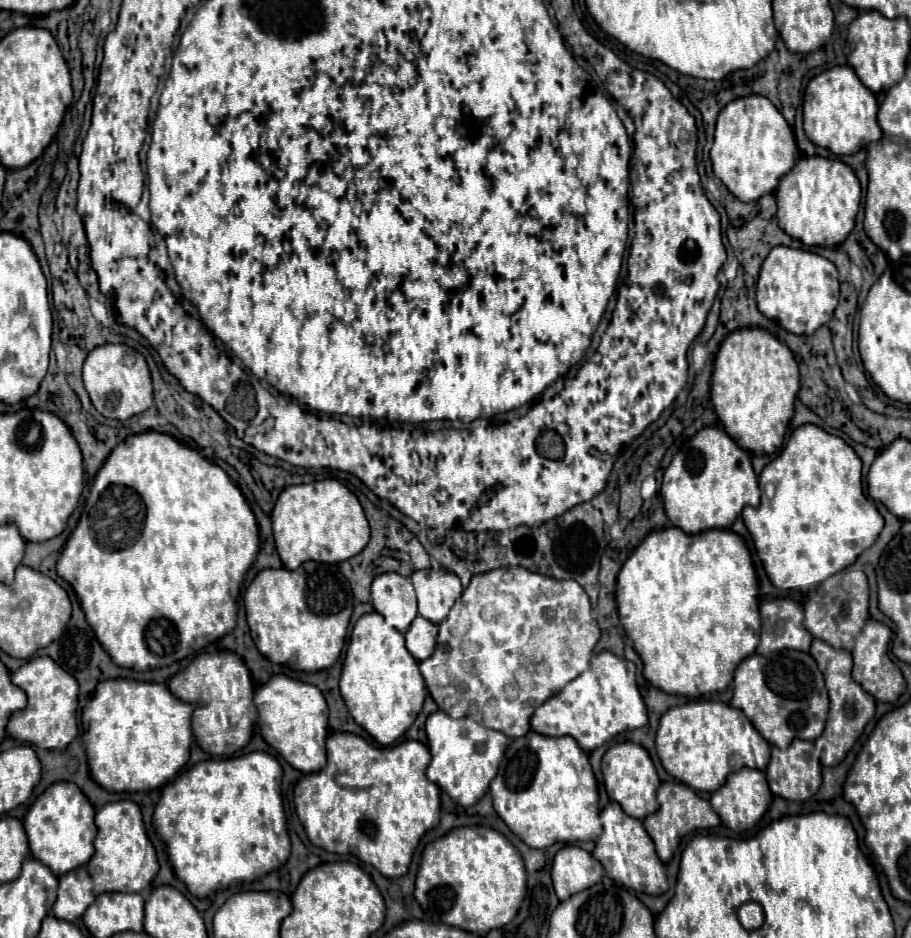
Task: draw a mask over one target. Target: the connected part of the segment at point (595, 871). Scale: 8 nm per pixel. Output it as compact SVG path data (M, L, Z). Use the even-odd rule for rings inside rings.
M576 845L562 847L552 863L552 881L560 901L600 883L602 875L602 865L594 861L588 851Z

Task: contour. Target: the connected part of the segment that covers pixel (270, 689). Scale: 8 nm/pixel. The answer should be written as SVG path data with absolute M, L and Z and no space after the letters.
M274 675L266 685L256 688L254 704L261 736L288 761L288 765L302 773L314 773L326 765L324 743L328 737L328 705L318 687L286 675Z

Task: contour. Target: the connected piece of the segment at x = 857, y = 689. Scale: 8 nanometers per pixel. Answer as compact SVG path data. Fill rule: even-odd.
M814 639L812 647L810 647L810 655L816 659L818 667L824 673L824 681L826 681L826 689L830 695L830 713L828 713L828 721L826 721L826 729L824 733L814 741L816 749L820 753L820 761L826 767L836 767L846 753L852 749L852 745L856 743L856 739L862 735L866 723L874 717L874 697L870 693L864 693L864 689L852 679L852 655L850 651L844 649L834 649L828 643Z

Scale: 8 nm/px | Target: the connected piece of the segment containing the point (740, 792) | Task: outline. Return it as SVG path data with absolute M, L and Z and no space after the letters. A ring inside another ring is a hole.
M744 767L738 773L732 773L728 777L728 781L718 791L712 793L710 803L728 829L732 829L734 833L744 833L744 831L752 829L754 825L758 825L762 815L768 811L768 807L772 803L772 791L768 789L768 783L764 781L762 771Z

